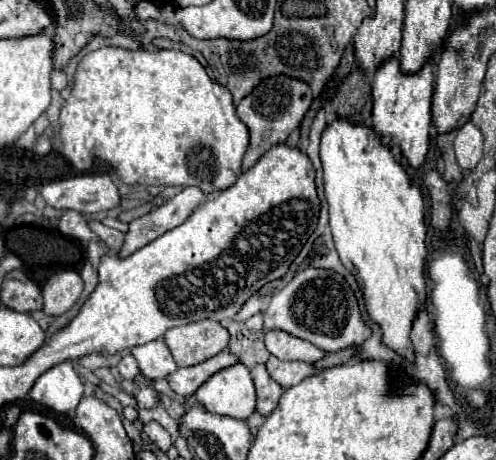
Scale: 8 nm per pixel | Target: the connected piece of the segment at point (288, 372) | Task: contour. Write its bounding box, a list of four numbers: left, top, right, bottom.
[266,355,318,389]

